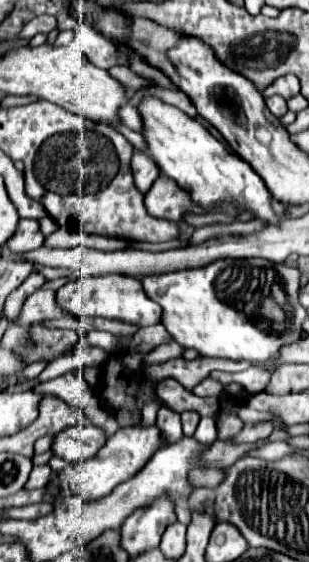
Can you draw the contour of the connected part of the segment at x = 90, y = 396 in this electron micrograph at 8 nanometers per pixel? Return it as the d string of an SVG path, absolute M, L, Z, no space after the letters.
M66 372L64 376L42 382L34 390L40 394L58 396L82 412L90 412L92 408L100 408L96 394L86 386L84 378L80 374L74 374L74 372Z

